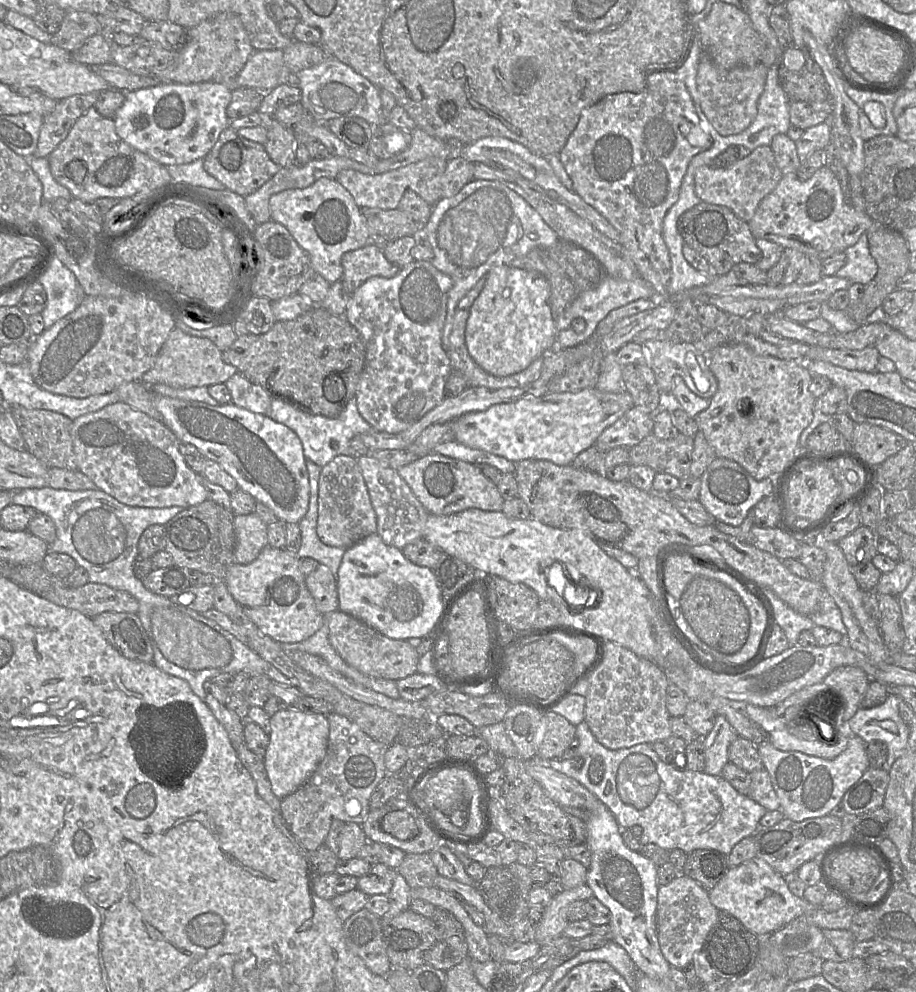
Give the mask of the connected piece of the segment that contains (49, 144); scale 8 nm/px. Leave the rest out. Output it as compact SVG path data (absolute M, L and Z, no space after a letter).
M90 92L86 94L77 94L66 99L57 101L54 110L44 116L43 125L40 129L39 140L34 157L47 158L55 148L67 137L69 131L77 121L89 108L94 104L100 92Z

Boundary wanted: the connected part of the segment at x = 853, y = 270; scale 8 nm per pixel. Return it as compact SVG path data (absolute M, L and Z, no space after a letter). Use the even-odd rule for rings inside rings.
M862 234L858 242L848 247L844 253L846 264L835 276L846 278L852 283L867 285L878 271L877 263L869 251L867 234Z

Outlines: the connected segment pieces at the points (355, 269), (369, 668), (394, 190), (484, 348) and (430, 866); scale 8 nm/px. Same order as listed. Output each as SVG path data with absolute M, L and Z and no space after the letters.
M374 243L344 253L341 264L342 282L350 294L373 276L392 278L400 270L386 259L382 247Z
M336 610L329 615L329 642L351 667L374 678L397 681L417 672L419 656L406 640L391 639L353 616Z
M427 157L416 163L381 174L364 174L352 169L342 170L337 174L336 180L349 191L359 208L397 209L407 190L414 191L433 206L442 198L442 177L447 160L440 157Z
M493 266L469 311L465 329L468 352L479 367L493 376L516 374L557 347L559 331L550 308L550 285L536 271Z
M429 853L406 854L402 863L393 870L404 877L411 889L432 887L439 875Z

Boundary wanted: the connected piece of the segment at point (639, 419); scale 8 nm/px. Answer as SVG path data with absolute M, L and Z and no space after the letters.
M633 406L611 426L607 427L595 442L603 453L616 447L631 448L653 432L654 414L641 406Z

